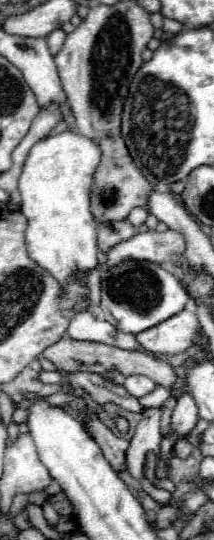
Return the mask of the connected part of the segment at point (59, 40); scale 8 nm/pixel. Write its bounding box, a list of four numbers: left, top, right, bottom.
[47,29,65,55]

